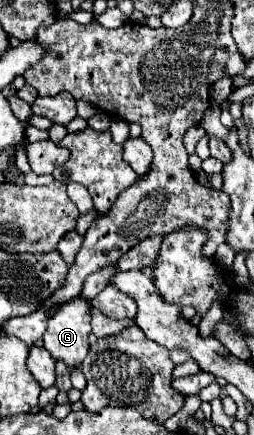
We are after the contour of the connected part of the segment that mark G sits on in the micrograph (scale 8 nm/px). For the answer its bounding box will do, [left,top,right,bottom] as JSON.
[43,297,91,369]

